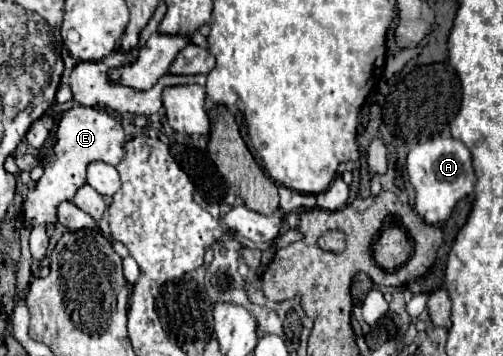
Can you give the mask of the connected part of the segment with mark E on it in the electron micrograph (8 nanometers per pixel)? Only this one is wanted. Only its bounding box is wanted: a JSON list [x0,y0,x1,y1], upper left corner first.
[22,106,126,224]

